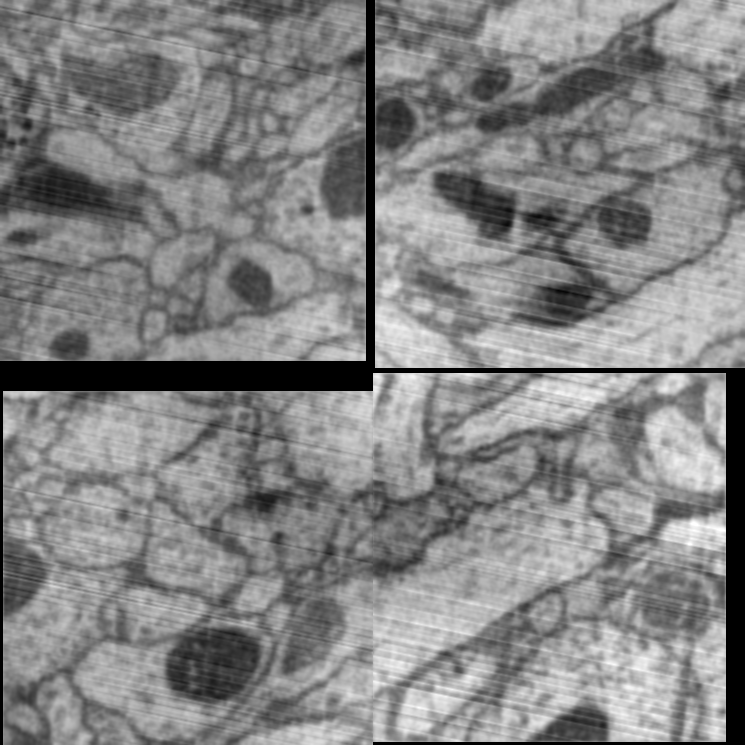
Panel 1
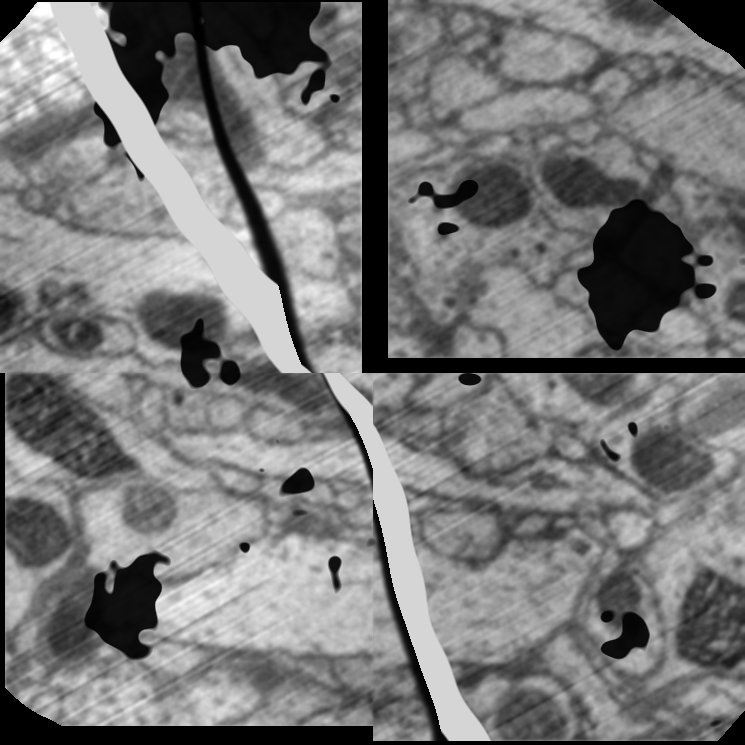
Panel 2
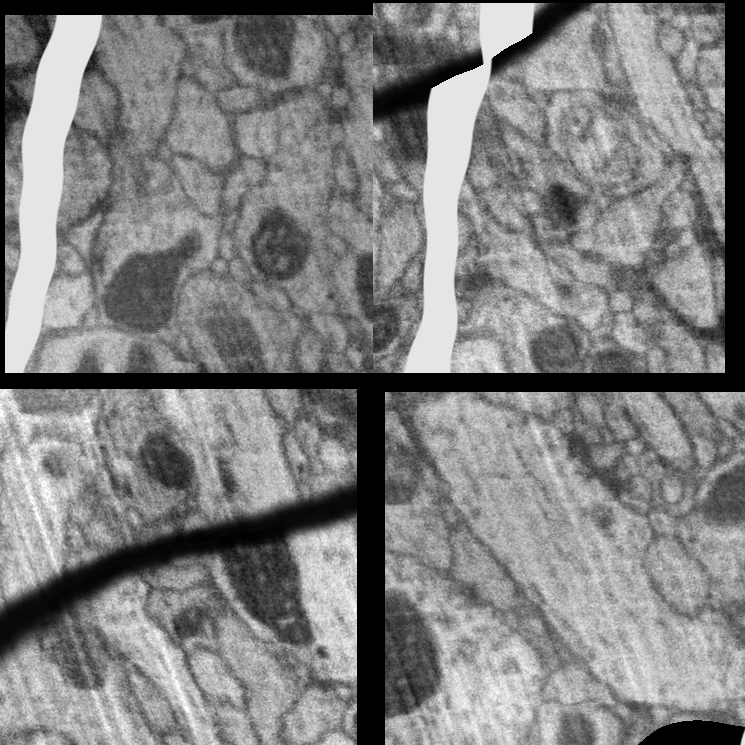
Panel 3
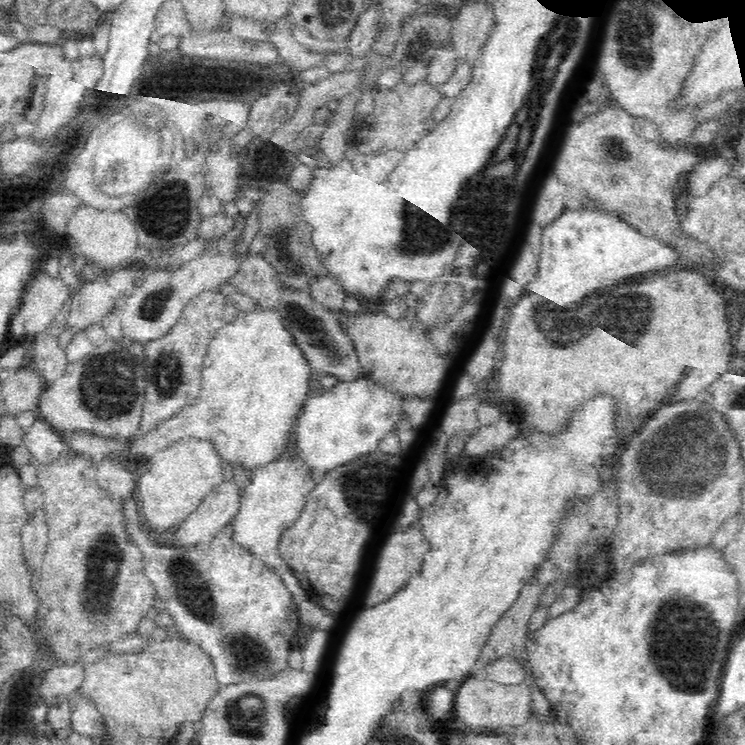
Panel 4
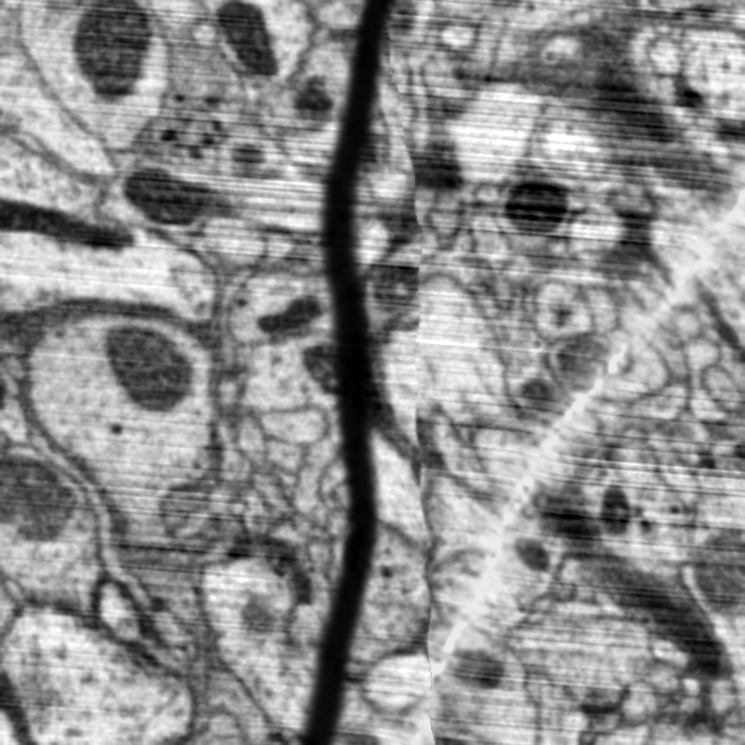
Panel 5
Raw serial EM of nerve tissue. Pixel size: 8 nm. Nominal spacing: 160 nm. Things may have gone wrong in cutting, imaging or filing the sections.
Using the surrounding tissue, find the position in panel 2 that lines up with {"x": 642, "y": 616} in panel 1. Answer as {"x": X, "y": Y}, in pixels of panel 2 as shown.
{"x": 490, "y": 724}

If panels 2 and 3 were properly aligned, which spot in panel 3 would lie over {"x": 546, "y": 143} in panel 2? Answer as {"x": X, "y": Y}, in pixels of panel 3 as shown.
{"x": 624, "y": 345}

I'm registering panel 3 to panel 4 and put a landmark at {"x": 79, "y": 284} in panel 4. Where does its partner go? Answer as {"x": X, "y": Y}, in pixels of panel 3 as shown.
{"x": 652, "y": 279}

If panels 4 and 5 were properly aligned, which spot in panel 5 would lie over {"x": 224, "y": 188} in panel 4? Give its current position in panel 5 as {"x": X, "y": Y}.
{"x": 471, "y": 181}

